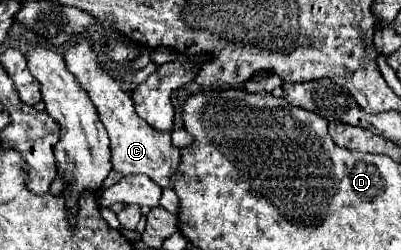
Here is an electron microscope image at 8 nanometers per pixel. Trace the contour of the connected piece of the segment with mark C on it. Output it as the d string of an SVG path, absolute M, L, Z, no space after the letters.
M82 40L80 44L68 48L64 54L68 70L76 76L82 90L86 90L86 94L94 102L100 122L108 130L114 170L122 172L124 176L146 174L160 188L172 188L172 176L178 172L178 164L180 164L180 148L172 144L172 134L154 130L146 120L136 116L134 102L130 100L130 92L122 88L122 82L118 78L106 74L102 64L96 58L98 54L90 40Z

